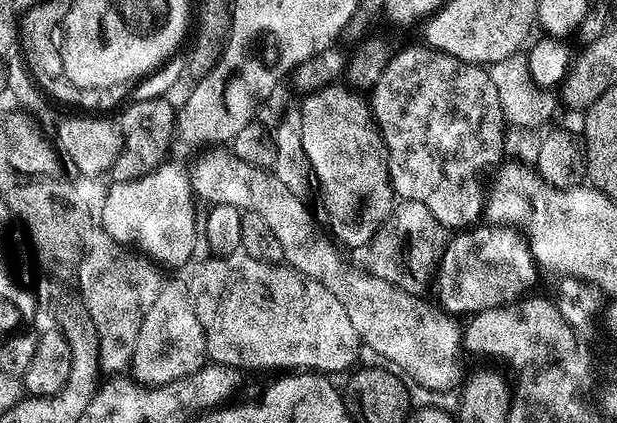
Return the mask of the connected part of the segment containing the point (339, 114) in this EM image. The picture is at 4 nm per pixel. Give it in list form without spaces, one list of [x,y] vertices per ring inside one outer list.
[[[330,84],[313,94],[304,95],[299,111],[302,116],[303,149],[313,169],[313,178],[321,185],[321,192],[329,210],[341,222],[353,222],[353,230],[364,240],[372,239],[395,205],[393,185],[389,179],[389,157],[381,133],[373,120],[370,103],[344,85]]]

